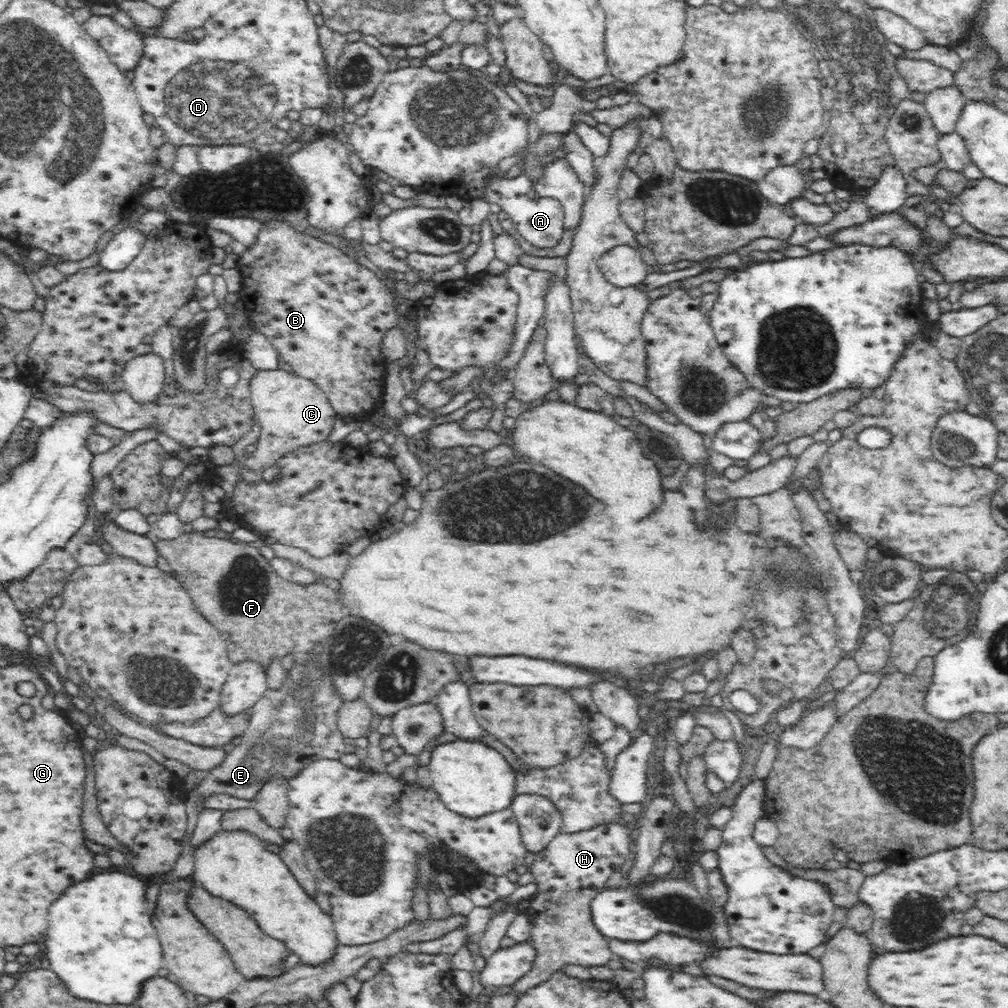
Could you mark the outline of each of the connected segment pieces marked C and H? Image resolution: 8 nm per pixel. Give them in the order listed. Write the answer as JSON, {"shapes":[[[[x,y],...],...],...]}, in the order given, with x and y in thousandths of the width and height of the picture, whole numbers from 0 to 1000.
{"shapes":[[[[281,366],[254,368],[252,375],[248,377],[248,386],[253,416],[258,419],[258,433],[256,438],[253,438],[253,445],[244,455],[246,464],[242,464],[242,457],[235,462],[238,462],[239,472],[246,478],[256,478],[260,474],[261,467],[272,461],[280,450],[291,447],[296,442],[322,438],[331,425],[335,411],[329,404],[322,389],[313,379],[300,375],[291,368],[283,368]]],[[[599,816],[587,823],[554,826],[536,845],[532,846],[526,866],[534,883],[526,893],[528,901],[522,908],[528,917],[527,938],[533,940],[529,961],[507,977],[514,988],[532,978],[547,966],[560,963],[562,958],[587,960],[601,958],[609,948],[603,942],[603,932],[591,923],[585,908],[585,894],[600,881],[601,874],[625,849],[627,818]]]]}

